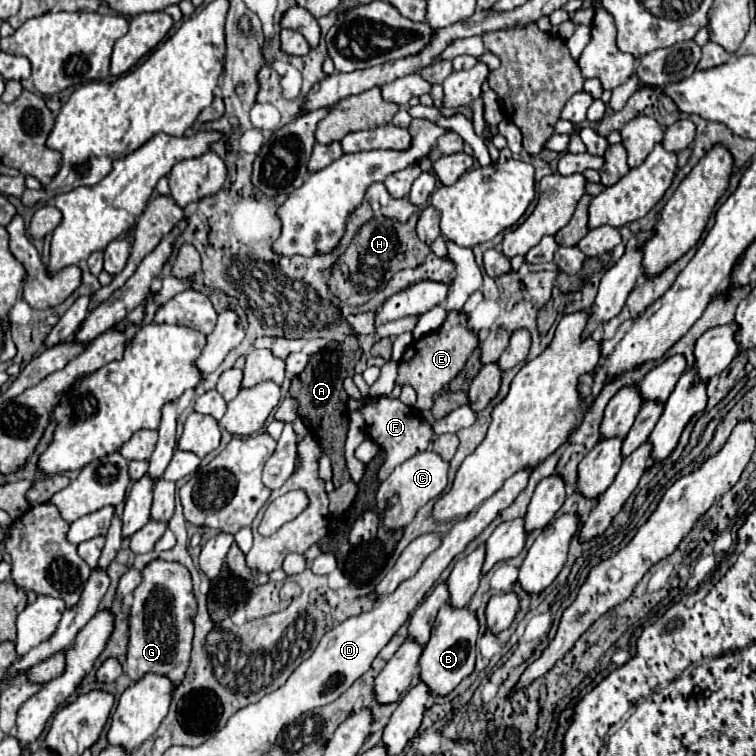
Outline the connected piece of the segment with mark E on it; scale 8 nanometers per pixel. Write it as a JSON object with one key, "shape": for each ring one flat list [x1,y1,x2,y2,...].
{"shape":[[450,311,444,325,438,331,420,337,402,353,402,359,398,361,396,383,412,385,412,389,418,395,418,401,416,401,418,411,432,409,436,393,464,369,470,353,476,347,478,347,478,333,468,327,468,315,464,315,460,311]]}

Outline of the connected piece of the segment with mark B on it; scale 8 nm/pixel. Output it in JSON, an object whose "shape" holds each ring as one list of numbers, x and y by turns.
{"shape":[[442,605,440,613,434,621,430,641,426,643,420,655,420,681,428,687,428,691,436,697,446,697,452,693,458,683,474,671,476,659,476,637,478,637,478,619,474,613,464,609,452,609,450,605]]}

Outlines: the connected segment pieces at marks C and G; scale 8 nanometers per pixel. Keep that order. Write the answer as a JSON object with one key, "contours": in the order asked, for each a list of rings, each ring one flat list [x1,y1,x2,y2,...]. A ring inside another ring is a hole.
{"contours":[[[424,451,424,453,418,453,414,457,410,457,408,461,404,461,402,465,398,465,390,477,386,481,380,483,380,489,376,493,376,505,378,505,378,511,382,515,382,521,388,529,400,529,400,527,406,527,416,511,426,505,430,499,436,499,442,495,442,491,446,489,448,485,448,467,450,463,444,461,438,453,434,451],[392,495,398,495,398,503,396,505,390,505,390,497]],[[152,561,142,569,142,583,132,595,130,607,130,631,128,631,128,657,126,673,132,681,138,681,146,673,160,673,172,677,178,685,190,663,192,637,194,637,194,615,196,597,192,593,190,571,180,563]]]}

